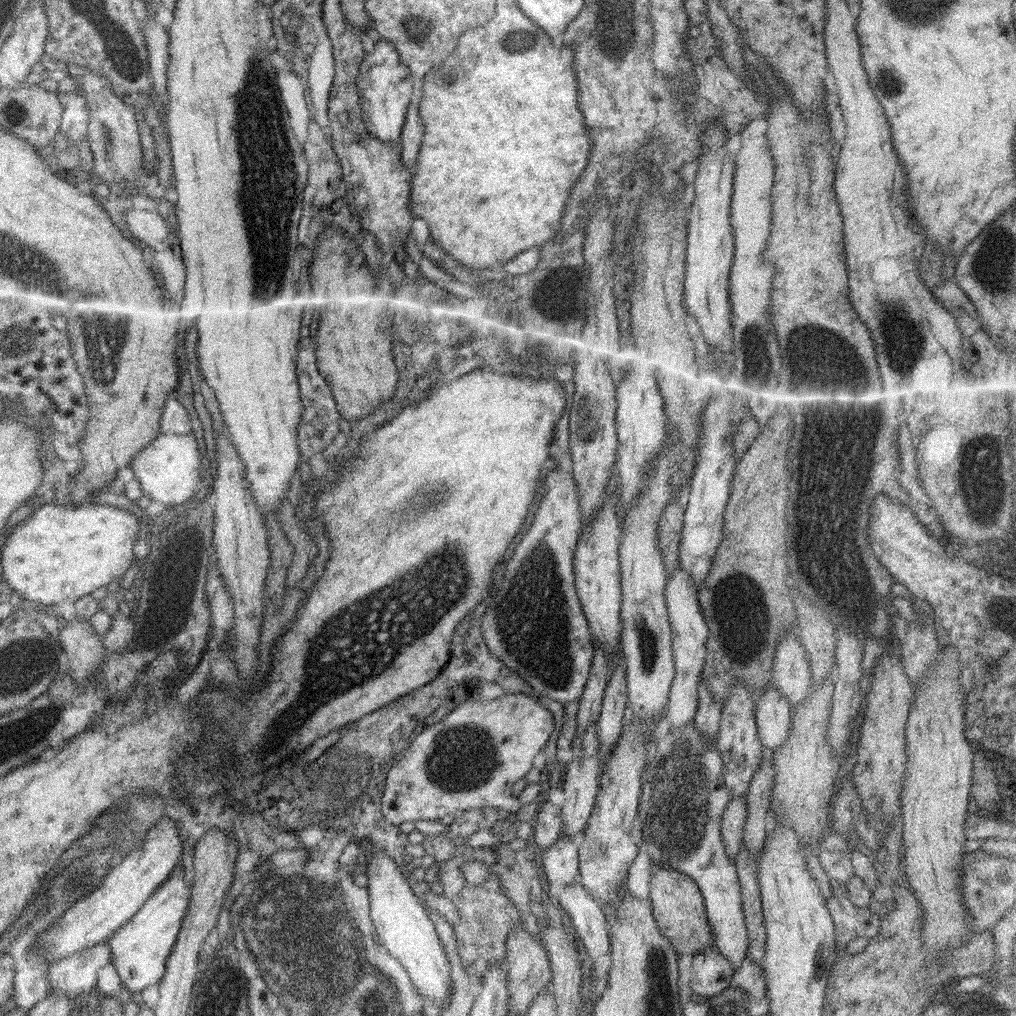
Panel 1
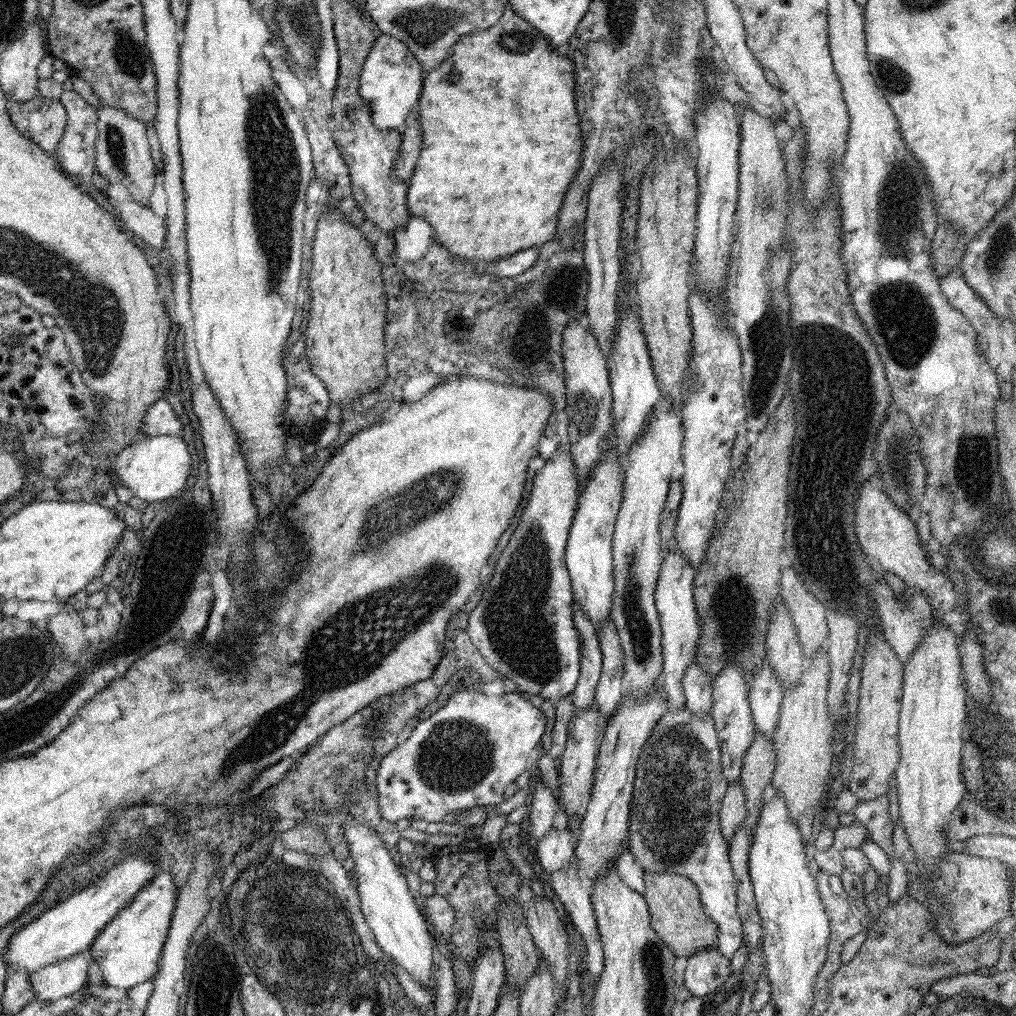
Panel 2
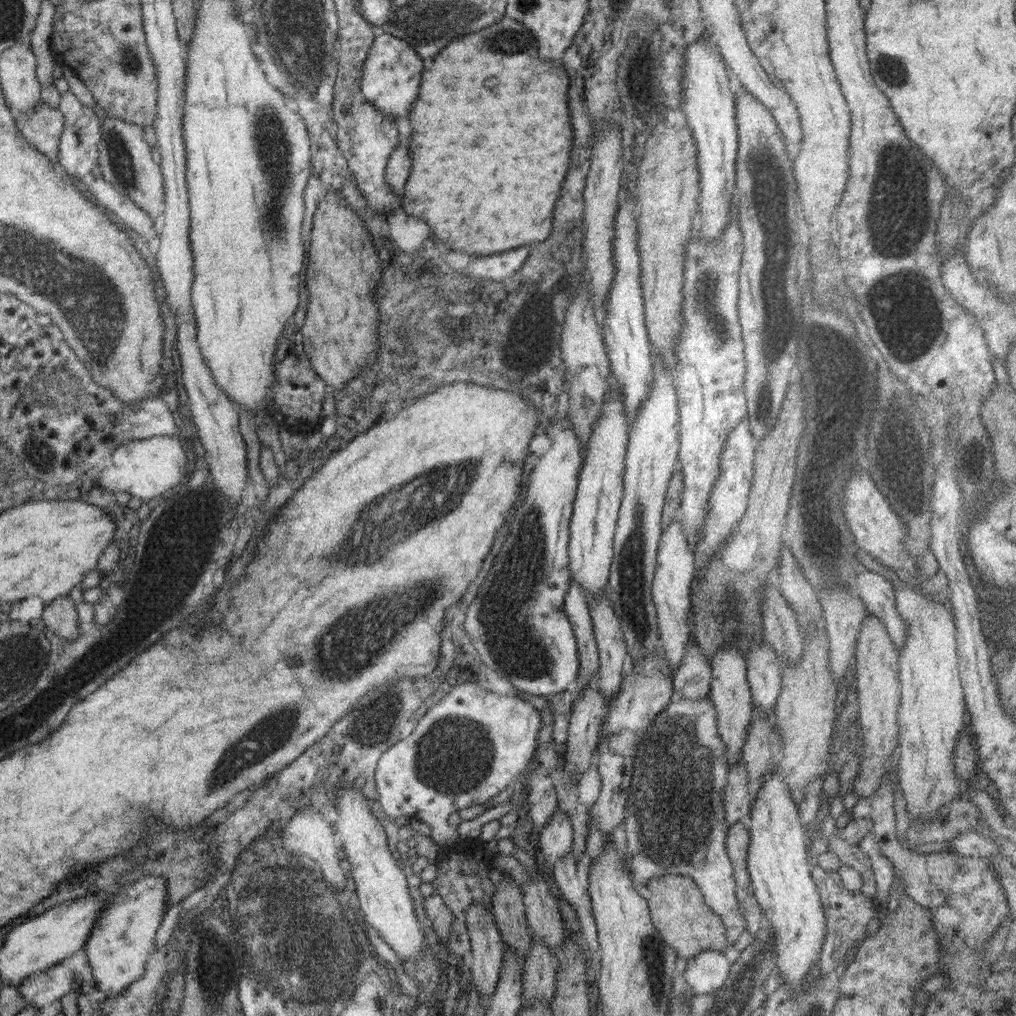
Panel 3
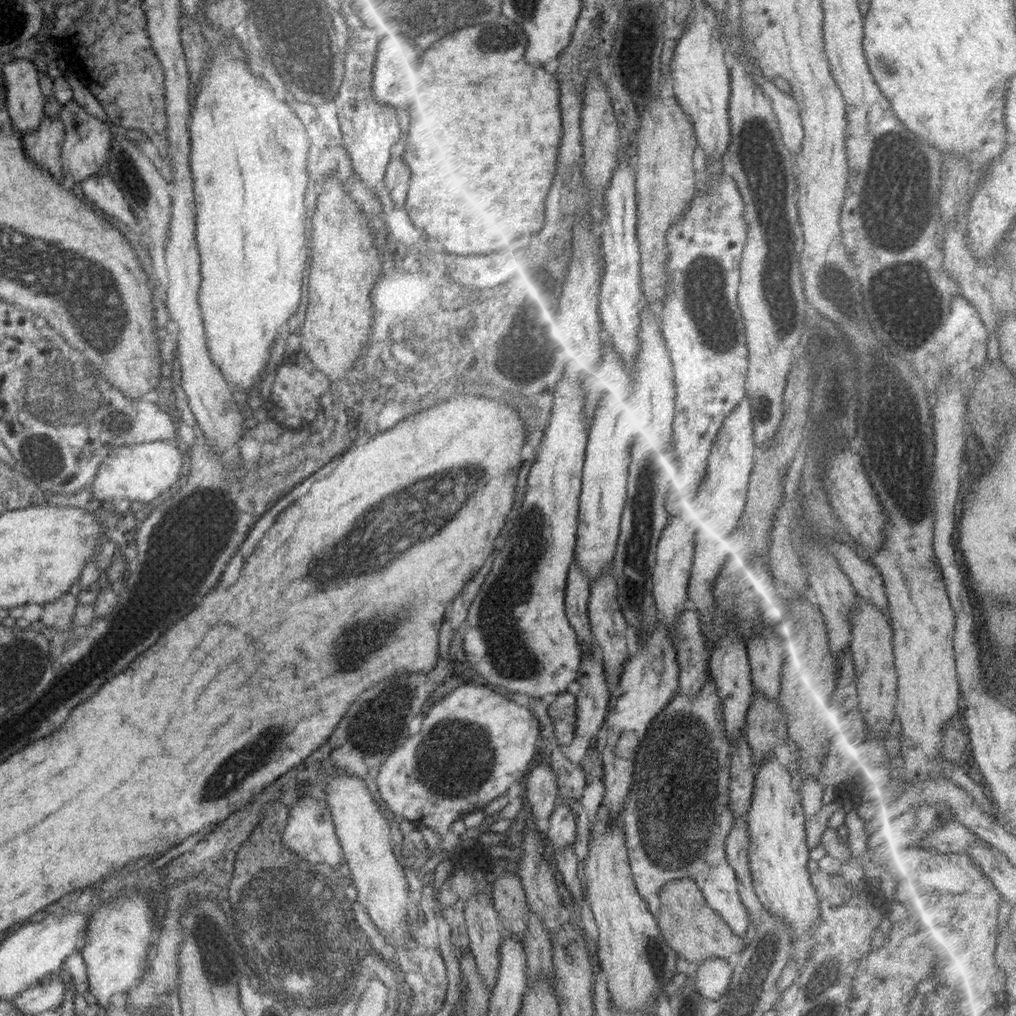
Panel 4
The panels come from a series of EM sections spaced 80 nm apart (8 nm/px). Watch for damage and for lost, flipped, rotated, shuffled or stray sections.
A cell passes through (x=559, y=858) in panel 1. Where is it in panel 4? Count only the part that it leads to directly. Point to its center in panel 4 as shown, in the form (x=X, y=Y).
(x=562, y=832)

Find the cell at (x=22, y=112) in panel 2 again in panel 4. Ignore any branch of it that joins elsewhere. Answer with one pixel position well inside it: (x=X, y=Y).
(x=44, y=144)

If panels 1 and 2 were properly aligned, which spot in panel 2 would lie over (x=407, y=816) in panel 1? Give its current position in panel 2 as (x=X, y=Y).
(x=401, y=815)

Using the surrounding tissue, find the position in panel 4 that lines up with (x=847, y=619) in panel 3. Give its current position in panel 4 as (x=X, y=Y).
(x=844, y=614)

